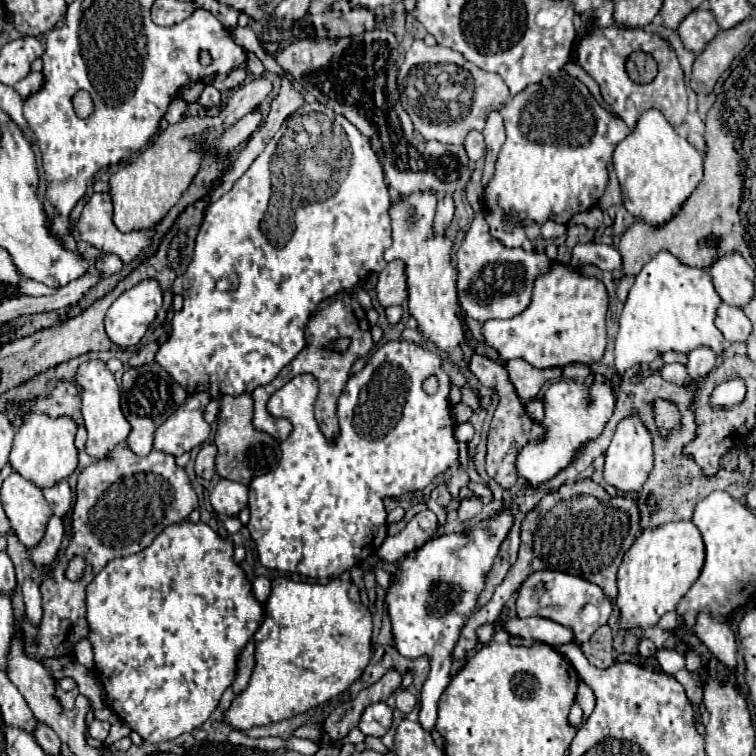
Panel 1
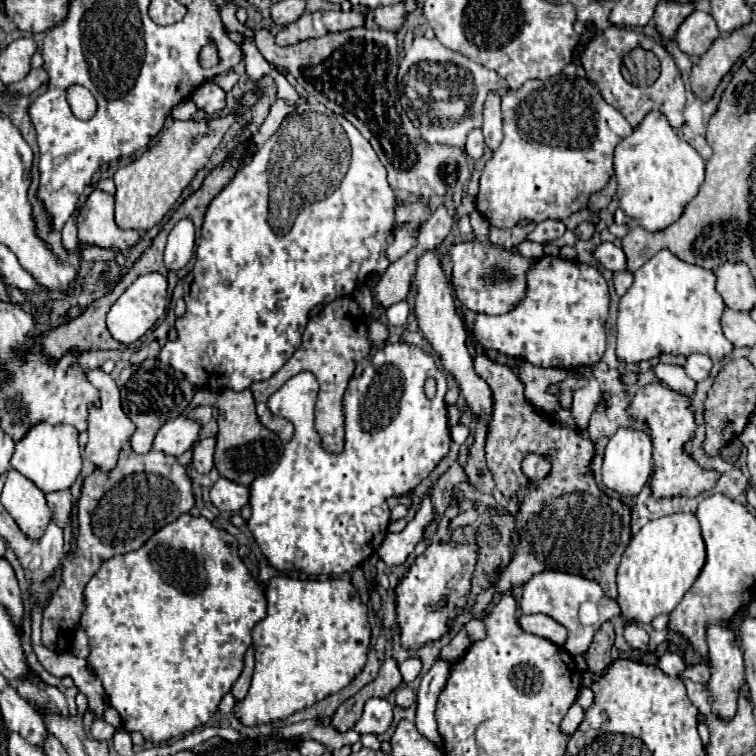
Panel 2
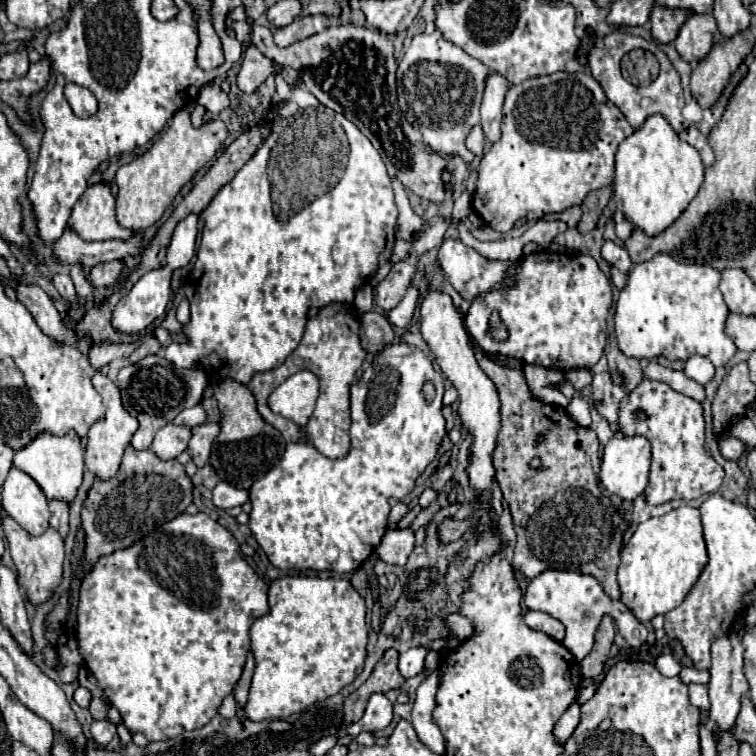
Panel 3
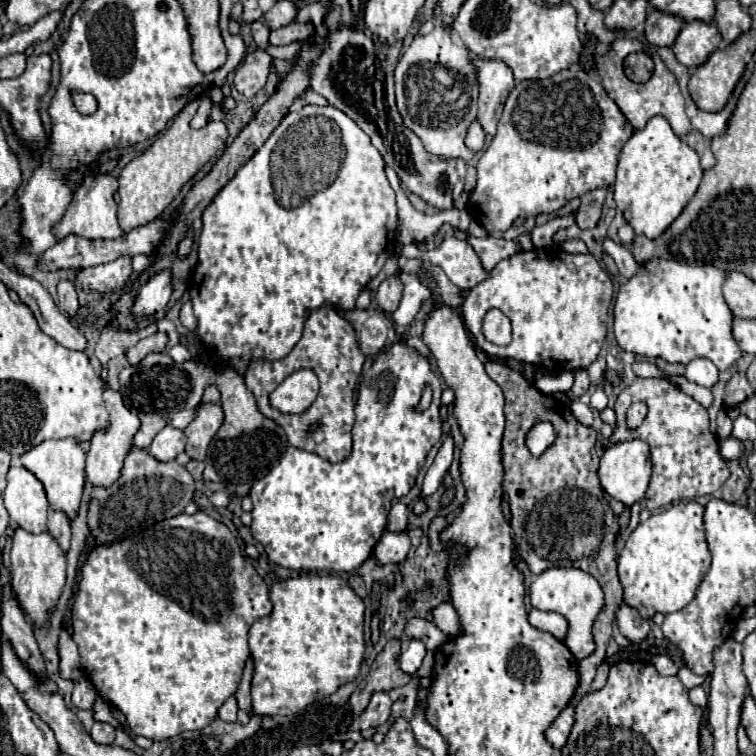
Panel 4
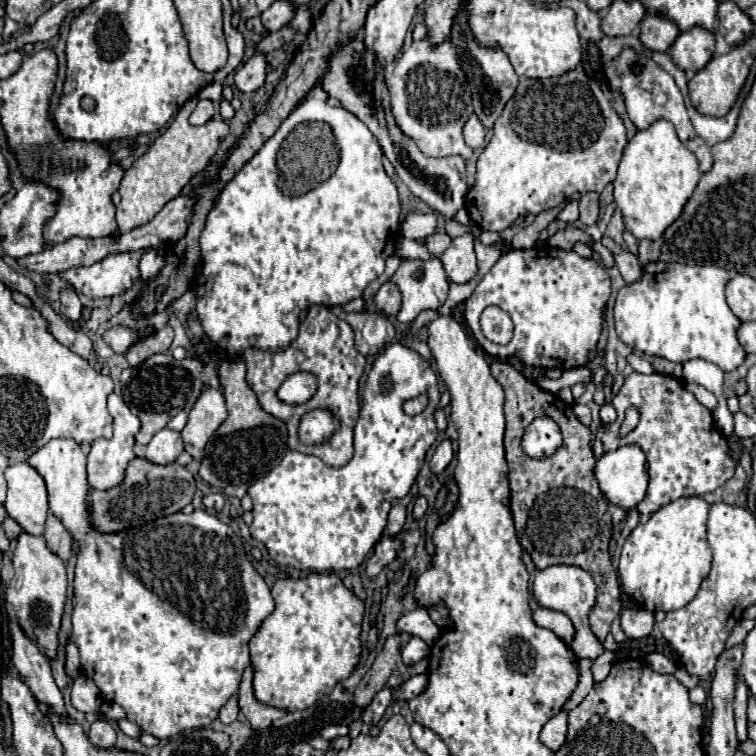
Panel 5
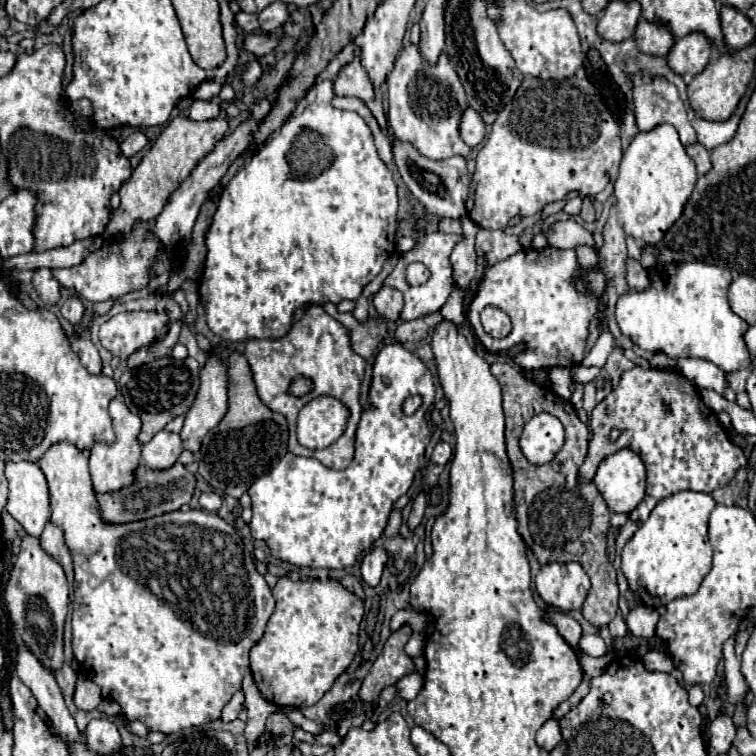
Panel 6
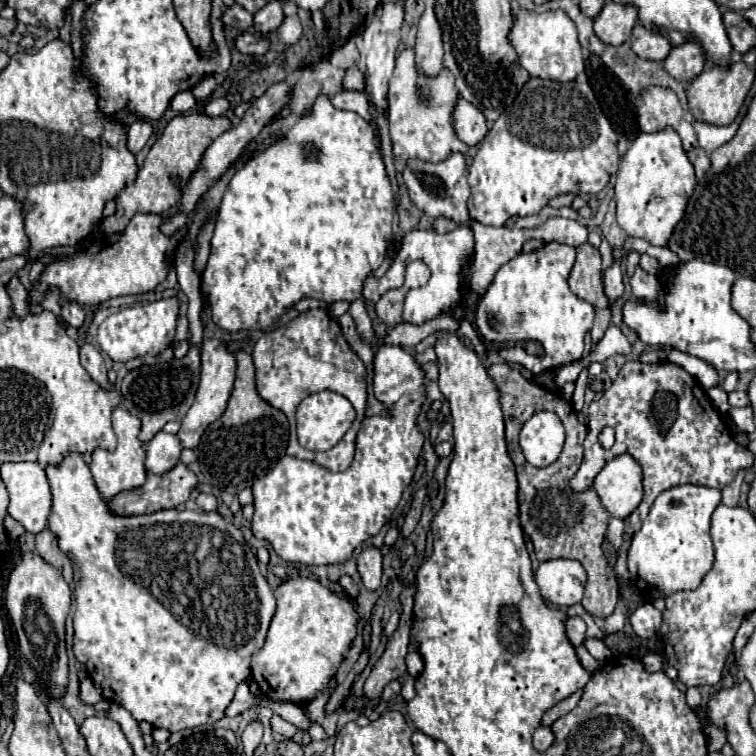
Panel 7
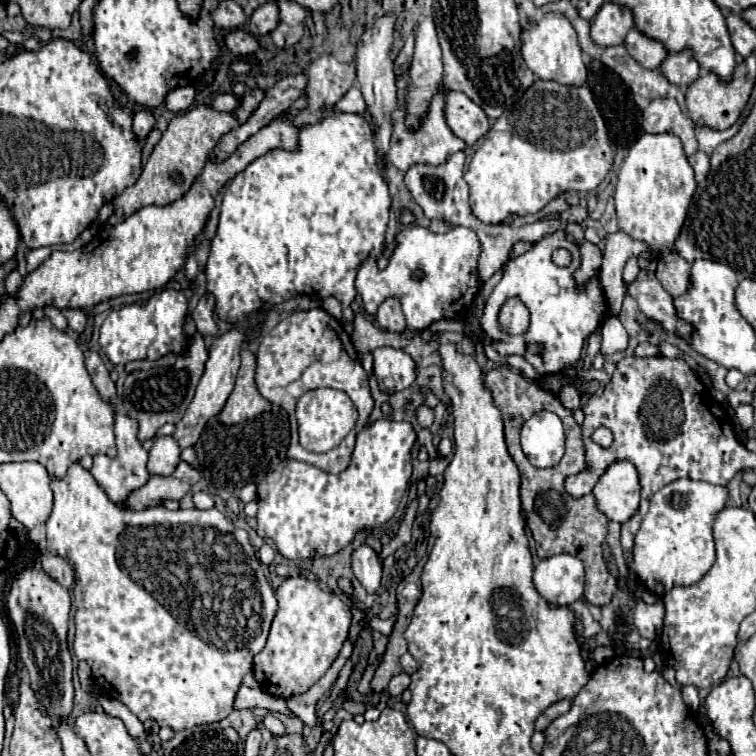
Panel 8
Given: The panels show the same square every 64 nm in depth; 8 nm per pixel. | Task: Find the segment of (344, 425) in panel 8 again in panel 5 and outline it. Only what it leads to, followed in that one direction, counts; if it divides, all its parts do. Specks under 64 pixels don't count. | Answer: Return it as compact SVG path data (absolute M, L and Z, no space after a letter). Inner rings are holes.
M314 410L302 418L298 434L300 440L306 444L320 444L328 440L328 436L336 430L336 426L338 420L328 410Z

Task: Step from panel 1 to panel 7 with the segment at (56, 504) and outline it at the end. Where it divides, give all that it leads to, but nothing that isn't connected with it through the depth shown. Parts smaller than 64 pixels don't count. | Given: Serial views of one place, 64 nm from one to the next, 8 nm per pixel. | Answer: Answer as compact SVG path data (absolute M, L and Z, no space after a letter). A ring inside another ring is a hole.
M42 530L38 536L36 536L36 550L38 550L38 554L46 560L46 562L50 562L52 566L56 566L60 572L62 572L62 576L64 576L64 580L70 584L72 582L72 562L70 562L70 558L68 558L68 554L64 554L62 550L60 550L60 546L58 546L58 542L56 542L56 534L52 534L52 530Z

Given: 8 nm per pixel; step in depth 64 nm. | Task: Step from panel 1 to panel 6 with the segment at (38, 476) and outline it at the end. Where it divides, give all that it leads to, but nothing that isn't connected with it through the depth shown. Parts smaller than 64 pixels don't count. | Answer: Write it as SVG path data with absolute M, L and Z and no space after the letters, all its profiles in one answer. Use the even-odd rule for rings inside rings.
M56 442L42 454L42 458L38 460L38 466L44 472L48 480L48 488L50 488L50 506L52 506L50 520L64 530L66 544L74 558L76 582L74 582L74 602L72 602L72 608L74 608L72 610L72 648L74 648L74 656L80 664L82 674L102 688L104 698L114 700L122 706L126 720L140 720L146 724L150 732L162 732L168 736L168 734L180 732L182 728L202 726L220 718L222 708L228 704L234 692L240 690L242 678L250 668L248 652L260 640L266 628L266 622L272 616L274 606L276 606L270 586L266 584L264 576L258 574L254 566L254 558L244 548L244 542L234 530L234 526L230 526L218 514L206 512L206 510L188 510L188 512L176 510L170 514L162 514L162 516L132 522L132 524L104 524L98 514L98 504L94 498L92 480L88 474L88 458L84 456L80 448L76 448L70 442Z

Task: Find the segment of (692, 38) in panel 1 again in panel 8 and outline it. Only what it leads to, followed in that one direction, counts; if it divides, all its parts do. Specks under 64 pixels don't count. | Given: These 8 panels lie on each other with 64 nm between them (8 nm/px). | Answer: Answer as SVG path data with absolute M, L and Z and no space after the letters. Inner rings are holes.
M680 50L674 54L668 54L660 66L662 74L674 82L676 86L688 86L692 84L700 74L700 64L694 60L692 50Z

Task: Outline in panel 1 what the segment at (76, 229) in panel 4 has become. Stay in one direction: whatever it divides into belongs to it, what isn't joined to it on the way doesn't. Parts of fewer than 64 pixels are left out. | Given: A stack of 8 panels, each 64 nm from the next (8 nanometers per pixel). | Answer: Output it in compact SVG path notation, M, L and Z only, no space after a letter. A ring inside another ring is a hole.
M94 194L88 200L82 210L78 230L82 240L106 254L116 254L124 264L132 262L142 250L146 250L156 234L154 228L126 234L120 232L112 222L110 194Z

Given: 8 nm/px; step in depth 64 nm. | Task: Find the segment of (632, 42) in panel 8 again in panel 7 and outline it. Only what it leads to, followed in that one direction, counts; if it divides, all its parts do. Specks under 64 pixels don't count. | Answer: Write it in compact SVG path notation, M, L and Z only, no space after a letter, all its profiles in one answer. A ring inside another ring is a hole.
M640 22L634 26L634 32L630 36L630 46L640 58L648 58L648 60L656 60L656 62L662 62L672 48L672 44L666 36L662 36L660 32L646 30Z

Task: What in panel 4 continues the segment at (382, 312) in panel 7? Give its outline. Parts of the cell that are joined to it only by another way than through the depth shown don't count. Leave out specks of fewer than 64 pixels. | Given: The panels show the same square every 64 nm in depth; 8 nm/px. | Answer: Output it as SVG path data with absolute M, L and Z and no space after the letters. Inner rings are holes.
M398 270L396 274L388 276L388 278L380 284L380 288L378 288L378 292L376 292L376 302L378 302L378 306L380 306L386 314L392 314L392 312L398 308L398 304L400 304L402 292L404 292L404 284L400 282L400 270Z

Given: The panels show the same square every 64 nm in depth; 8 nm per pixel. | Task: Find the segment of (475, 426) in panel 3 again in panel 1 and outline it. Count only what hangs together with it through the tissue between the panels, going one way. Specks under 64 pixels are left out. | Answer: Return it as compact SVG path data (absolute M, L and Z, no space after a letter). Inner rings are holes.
M432 190L402 196L390 206L392 246L384 252L384 260L402 260L406 264L408 314L416 318L420 332L430 338L440 350L448 352L452 360L462 368L460 344L464 340L464 330L456 316L456 264L452 258L452 240L446 234L438 236L434 232L436 206L438 196Z

